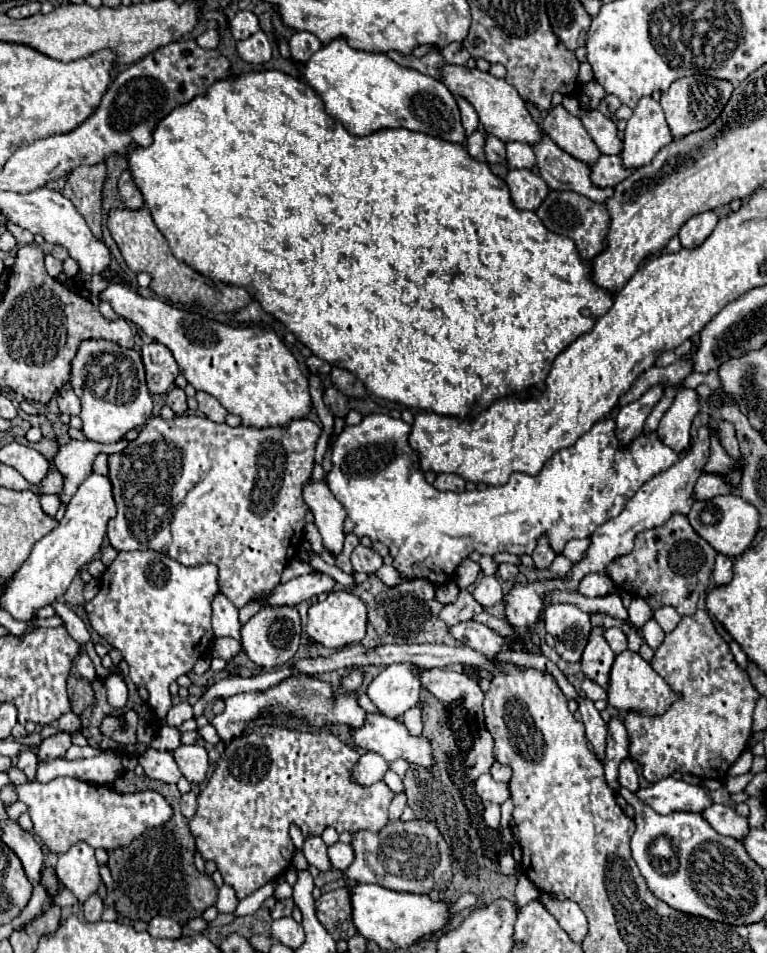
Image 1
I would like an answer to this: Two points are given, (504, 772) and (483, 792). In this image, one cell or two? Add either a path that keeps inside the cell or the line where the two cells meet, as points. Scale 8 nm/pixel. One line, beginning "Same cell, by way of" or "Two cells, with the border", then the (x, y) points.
Two cells, with the border (489, 773), (495, 781), (509, 783)

